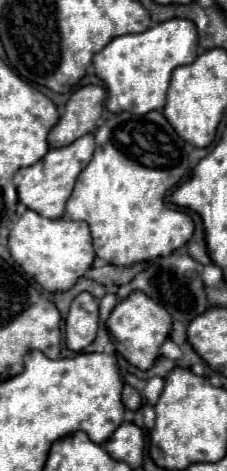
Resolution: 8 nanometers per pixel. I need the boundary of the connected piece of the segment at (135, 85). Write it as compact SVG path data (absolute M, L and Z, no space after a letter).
M169 19L163 21L143 33L137 35L121 35L115 37L111 43L107 43L95 57L95 73L105 85L107 85L107 109L111 113L121 113L121 111L131 111L135 115L145 115L147 111L163 109L165 107L165 93L169 87L169 79L175 67L179 65L189 65L197 57L197 29L195 23L189 19Z

